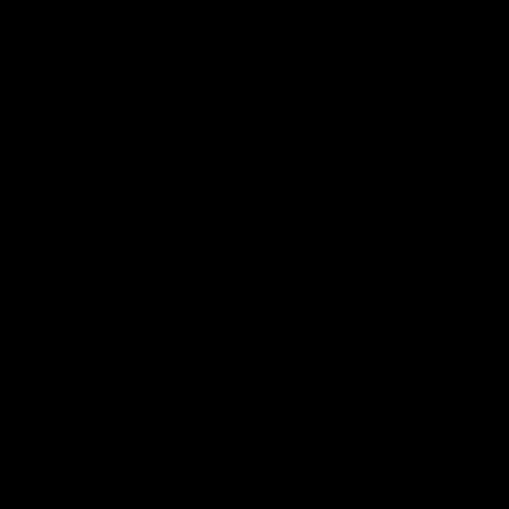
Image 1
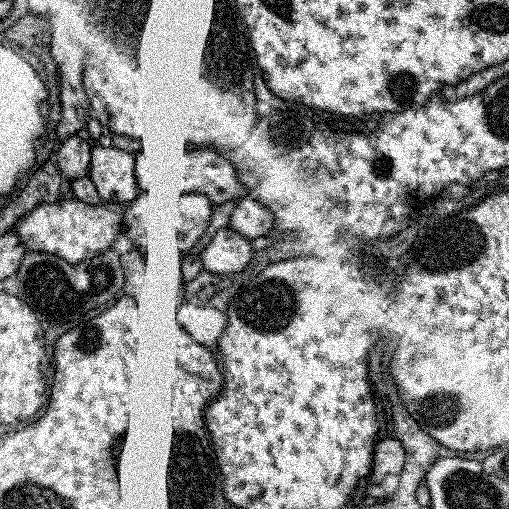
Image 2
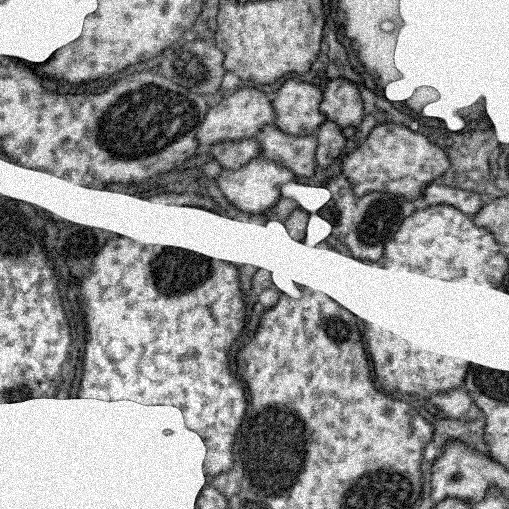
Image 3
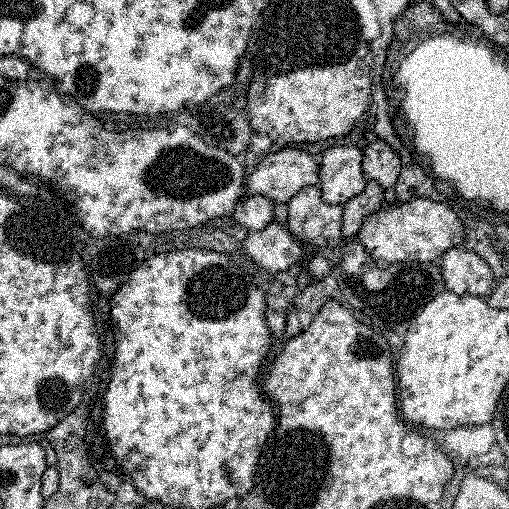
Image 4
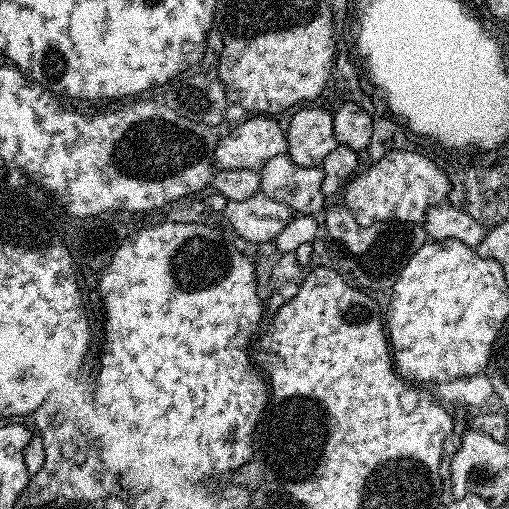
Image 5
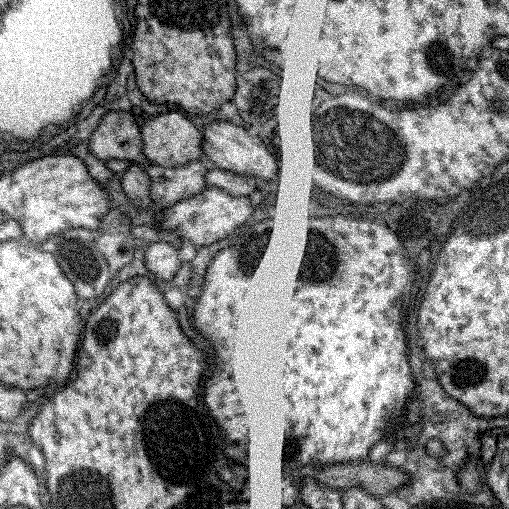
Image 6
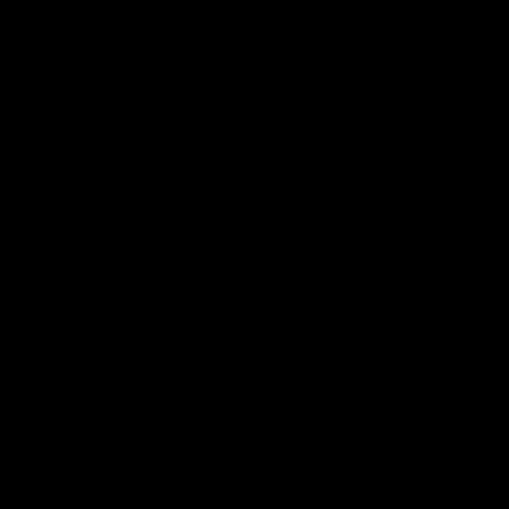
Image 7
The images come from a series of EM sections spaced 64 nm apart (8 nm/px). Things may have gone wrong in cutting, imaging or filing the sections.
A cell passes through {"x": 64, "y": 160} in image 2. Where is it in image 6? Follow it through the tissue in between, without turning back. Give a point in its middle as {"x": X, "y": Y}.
{"x": 117, "y": 138}

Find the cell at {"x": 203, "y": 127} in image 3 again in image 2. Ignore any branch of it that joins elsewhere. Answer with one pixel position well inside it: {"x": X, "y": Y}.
{"x": 191, "y": 172}

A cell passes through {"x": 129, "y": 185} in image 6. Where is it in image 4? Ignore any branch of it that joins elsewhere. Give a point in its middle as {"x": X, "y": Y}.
{"x": 359, "y": 207}

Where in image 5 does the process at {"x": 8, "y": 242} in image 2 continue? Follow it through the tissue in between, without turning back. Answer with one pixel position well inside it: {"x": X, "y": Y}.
{"x": 444, "y": 222}

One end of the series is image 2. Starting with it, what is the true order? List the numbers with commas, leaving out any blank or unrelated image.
2, 4, 5, 3, 6

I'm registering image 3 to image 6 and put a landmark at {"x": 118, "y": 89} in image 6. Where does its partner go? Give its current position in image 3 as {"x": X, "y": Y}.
{"x": 337, "y": 61}

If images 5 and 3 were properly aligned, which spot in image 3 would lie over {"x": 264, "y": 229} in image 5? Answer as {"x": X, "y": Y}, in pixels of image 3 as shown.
{"x": 256, "y": 197}

